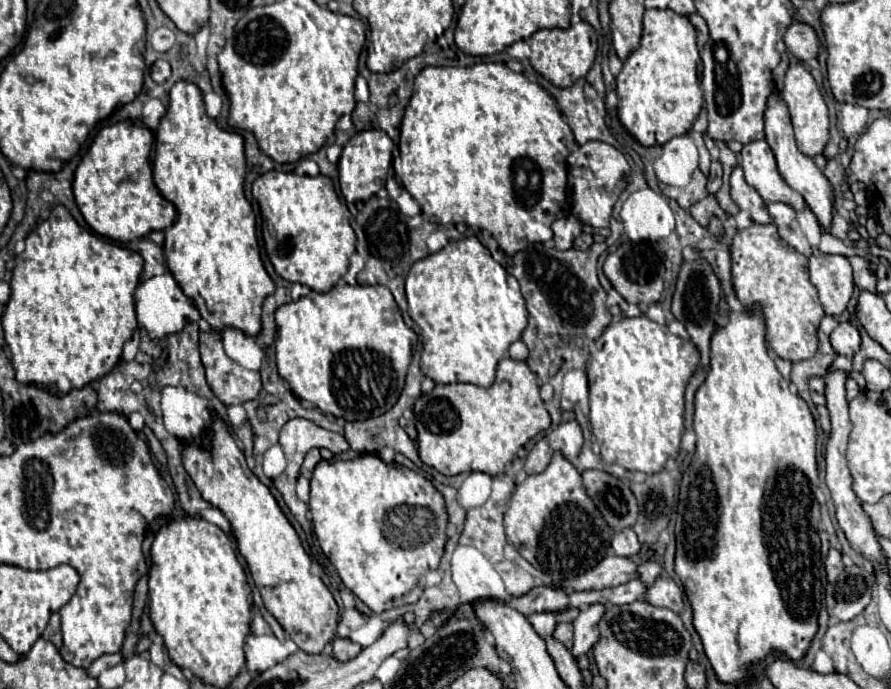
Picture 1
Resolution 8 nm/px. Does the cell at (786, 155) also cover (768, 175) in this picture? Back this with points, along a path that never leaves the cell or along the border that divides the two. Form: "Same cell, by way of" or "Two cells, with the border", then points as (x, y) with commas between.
Two cells, with the border (764, 140), (767, 140), (769, 147), (771, 147), (775, 154), (776, 164), (781, 177), (783, 177), (791, 189), (794, 189), (803, 196), (808, 206)

